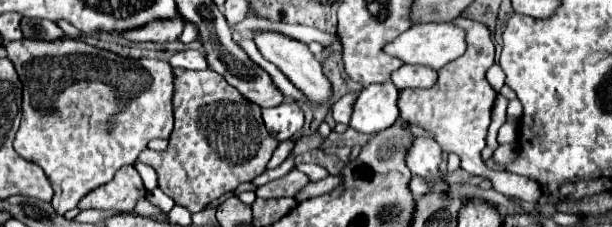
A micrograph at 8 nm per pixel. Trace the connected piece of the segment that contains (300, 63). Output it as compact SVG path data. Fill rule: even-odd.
M258 30L252 34L252 40L256 42L260 54L276 64L284 74L286 78L298 88L302 90L310 100L314 100L316 104L326 104L330 100L330 94L332 94L332 86L330 86L330 80L324 76L322 72L322 64L320 60L308 50L308 44L300 42L300 40L294 40L290 36L284 36L280 32L272 32L272 30Z

